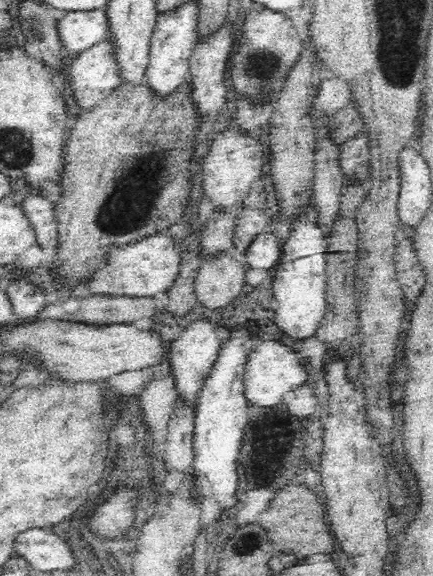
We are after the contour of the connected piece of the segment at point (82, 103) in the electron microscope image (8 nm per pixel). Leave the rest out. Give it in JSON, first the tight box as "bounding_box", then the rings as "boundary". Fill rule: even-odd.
{"bounding_box":[67,34,123,111],"boundary":[[[108,34],[107,38],[97,45],[92,45],[89,49],[85,49],[73,57],[67,72],[74,91],[74,99],[80,111],[89,109],[91,105],[95,105],[97,101],[107,97],[113,89],[117,89],[123,83],[121,68],[117,63],[117,52],[117,41],[114,41],[113,34]]]}

